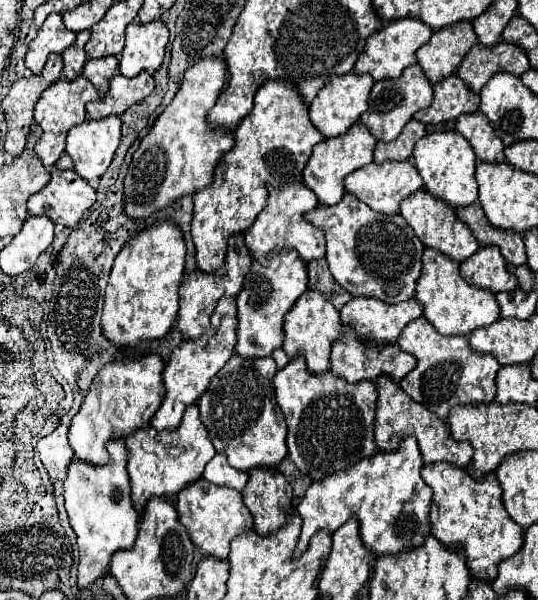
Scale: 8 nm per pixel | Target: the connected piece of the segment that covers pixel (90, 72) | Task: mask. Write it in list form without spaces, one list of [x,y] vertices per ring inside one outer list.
[[[104,56],[98,60],[90,58],[82,70],[82,76],[86,76],[96,86],[100,96],[106,96],[108,84],[110,84],[112,76],[116,76],[116,74],[118,74],[118,58],[116,56]]]

